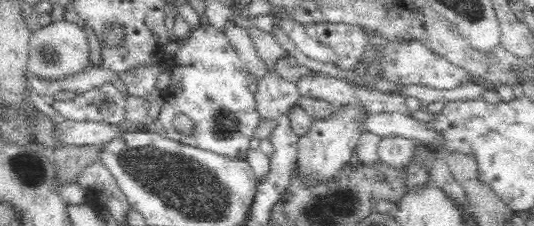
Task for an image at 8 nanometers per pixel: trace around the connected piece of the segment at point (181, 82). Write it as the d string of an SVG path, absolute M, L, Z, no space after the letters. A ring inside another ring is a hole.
M205 19L199 26L190 27L186 36L176 41L178 48L174 56L164 61L171 80L168 87L162 91L165 104L152 129L166 138L175 139L193 148L208 150L232 159L246 159L250 141L262 119L256 94L248 89L246 78L249 72L246 66L234 47L228 43L223 31ZM181 111L196 120L192 136L180 136L171 126L173 114Z

